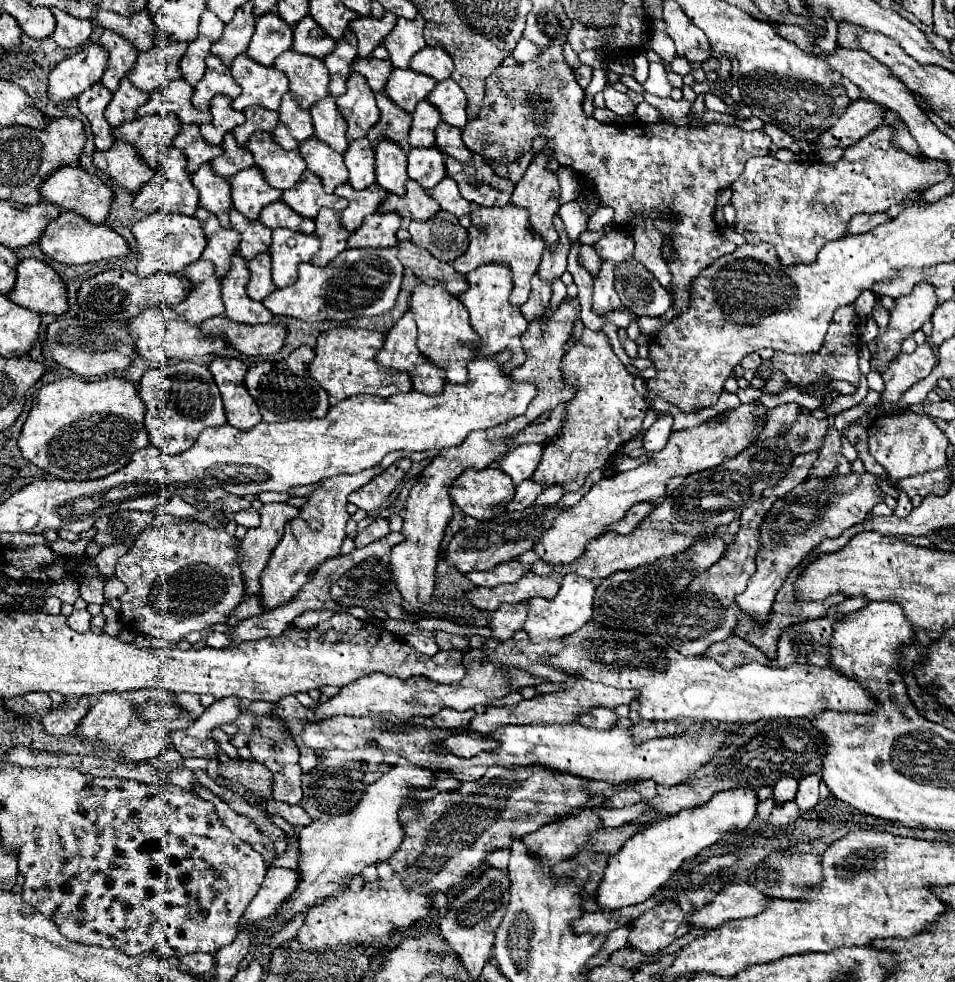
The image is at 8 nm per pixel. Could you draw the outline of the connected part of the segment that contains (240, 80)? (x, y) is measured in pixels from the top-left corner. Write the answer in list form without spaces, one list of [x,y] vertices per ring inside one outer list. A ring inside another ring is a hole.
[[[241,54],[231,64],[231,74],[237,84],[243,88],[241,94],[233,100],[235,110],[245,110],[247,106],[263,106],[277,110],[283,94],[289,92],[289,80],[273,66],[263,66],[255,60],[249,60],[247,54]]]

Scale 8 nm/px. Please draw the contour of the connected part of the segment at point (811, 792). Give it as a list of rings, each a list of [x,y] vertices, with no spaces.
[[[805,776],[799,780],[799,792],[795,798],[799,812],[809,812],[815,808],[815,804],[819,802],[819,784],[821,784],[819,776]]]

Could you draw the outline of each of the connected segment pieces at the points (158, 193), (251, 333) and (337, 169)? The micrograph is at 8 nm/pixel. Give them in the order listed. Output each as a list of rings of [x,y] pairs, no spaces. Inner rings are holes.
[[[169,148],[165,154],[165,162],[155,170],[153,178],[135,196],[133,208],[143,210],[147,214],[163,210],[191,216],[197,210],[197,206],[199,206],[199,192],[195,192],[195,186],[191,184],[191,174],[187,172],[187,160],[183,160],[183,152],[179,152],[179,148]]]
[[[225,316],[209,318],[201,324],[203,332],[225,338],[235,350],[247,356],[269,356],[281,350],[287,338],[283,324],[235,324]]]
[[[311,136],[301,142],[299,152],[303,152],[307,168],[321,178],[327,194],[333,194],[339,184],[347,182],[349,172],[343,164],[343,156],[335,152],[329,144],[323,144],[321,140],[315,140],[315,136]]]

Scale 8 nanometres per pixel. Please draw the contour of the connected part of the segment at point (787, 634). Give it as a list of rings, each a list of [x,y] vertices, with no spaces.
[[[823,616],[815,620],[803,620],[785,628],[779,636],[775,666],[785,668],[795,662],[831,666],[829,638],[833,634],[833,624],[837,624],[841,618],[845,616]]]

